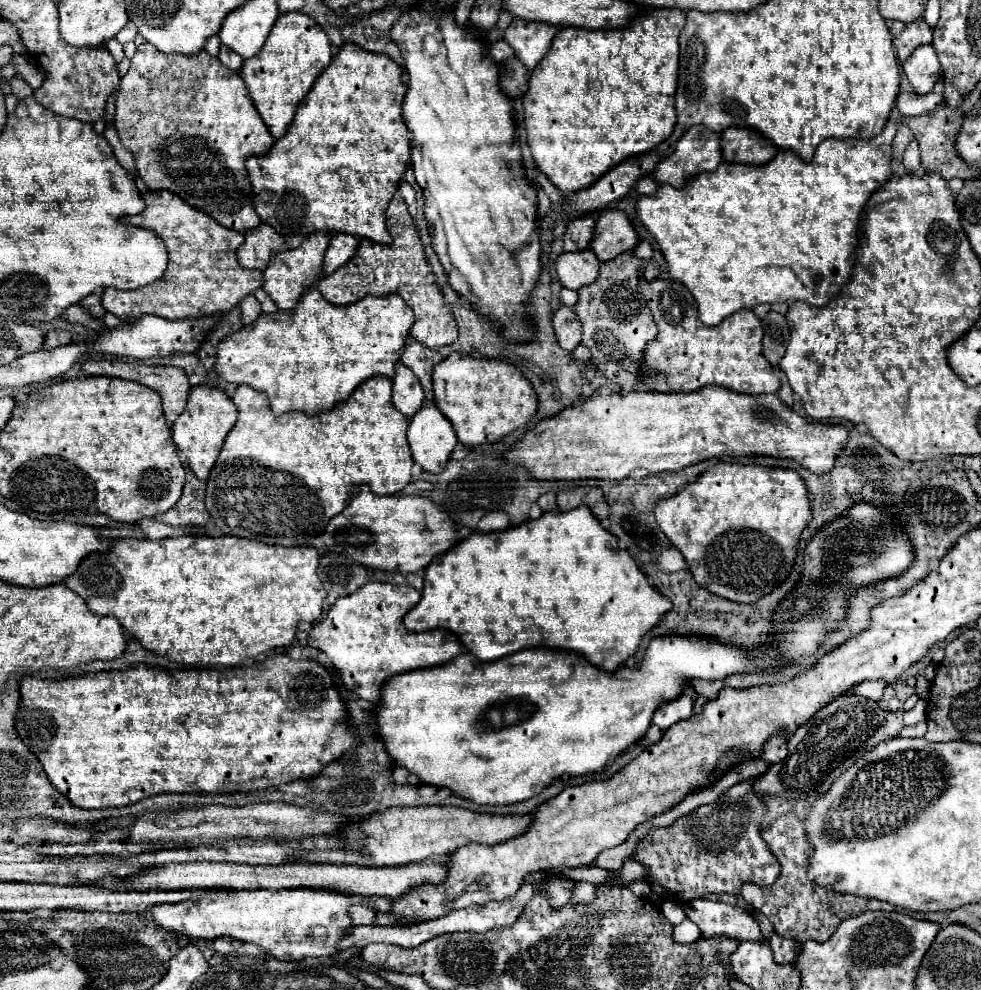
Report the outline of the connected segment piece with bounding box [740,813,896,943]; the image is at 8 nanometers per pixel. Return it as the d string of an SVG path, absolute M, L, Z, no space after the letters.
M784 813L780 815L770 827L760 831L762 839L774 853L774 857L780 861L780 877L774 881L770 887L756 887L754 883L744 883L740 895L746 899L750 907L756 911L764 913L772 925L774 931L782 937L792 937L800 943L808 939L816 941L826 941L836 927L840 925L842 919L848 915L856 915L862 911L894 911L896 907L878 899L868 899L868 897L856 897L856 895L836 895L834 891L824 891L824 887L816 887L812 879L808 879L808 855L812 853L808 845L808 835L804 831L804 821L800 821L798 815L794 813Z

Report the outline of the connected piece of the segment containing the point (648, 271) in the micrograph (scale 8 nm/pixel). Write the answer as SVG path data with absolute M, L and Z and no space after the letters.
M630 251L618 255L616 259L602 261L598 279L578 289L578 303L574 305L574 311L582 325L582 345L590 349L594 365L600 371L604 371L604 375L612 383L620 387L624 385L630 387L628 391L634 391L636 375L640 373L640 359L644 345L650 339L654 339L658 333L650 309L646 305L646 299L638 291L638 279L636 279L638 271L644 271L646 279L656 279L660 273L654 261L638 259Z

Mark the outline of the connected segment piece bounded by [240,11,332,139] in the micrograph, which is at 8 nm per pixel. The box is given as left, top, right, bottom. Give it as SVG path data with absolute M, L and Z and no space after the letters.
M298 11L292 15L280 15L260 53L244 61L240 75L250 91L254 107L258 109L274 139L286 133L298 103L312 89L316 77L328 67L330 59L332 51L328 35L310 15L300 15Z

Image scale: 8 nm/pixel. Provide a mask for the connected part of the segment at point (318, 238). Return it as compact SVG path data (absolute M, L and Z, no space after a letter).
M312 233L304 239L304 243L296 249L286 249L276 253L270 261L268 267L262 271L264 273L264 285L262 289L274 299L274 303L280 309L290 309L296 305L296 301L300 299L300 295L304 293L304 289L312 287L314 281L320 277L322 273L322 259L324 259L324 251L328 247L330 237L326 233Z

